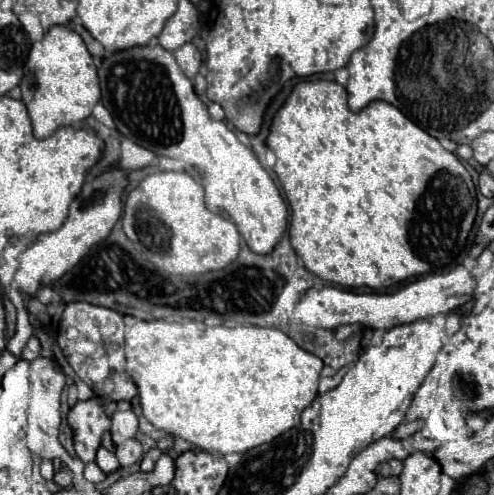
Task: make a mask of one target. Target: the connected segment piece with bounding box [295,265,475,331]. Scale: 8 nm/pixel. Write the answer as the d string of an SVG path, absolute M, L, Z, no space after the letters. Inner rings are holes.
M459 265L445 273L423 275L393 293L351 293L331 285L323 287L321 291L309 289L305 299L295 307L295 317L307 325L323 327L323 329L337 329L339 325L347 325L347 323L349 325L361 323L371 329L387 331L395 325L435 317L437 313L451 313L461 305L473 301L475 299L473 293L475 293L475 277L467 267Z

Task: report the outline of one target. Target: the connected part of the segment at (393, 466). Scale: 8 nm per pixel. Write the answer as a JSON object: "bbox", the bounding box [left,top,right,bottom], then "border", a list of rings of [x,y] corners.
{"bbox":[375,459,403,477],"border":[[[393,459],[393,461],[387,461],[387,463],[381,463],[375,471],[377,471],[377,477],[383,477],[383,475],[399,475],[401,473],[401,467],[403,463]]]}

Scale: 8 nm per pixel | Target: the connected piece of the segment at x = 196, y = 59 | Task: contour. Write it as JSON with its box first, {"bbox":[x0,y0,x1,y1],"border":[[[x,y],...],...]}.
{"bbox":[173,43,201,79],"border":[[[185,43],[173,55],[175,55],[179,67],[183,69],[183,73],[189,79],[193,79],[197,75],[197,71],[199,71],[199,65],[201,65],[201,53],[199,53],[199,49],[193,43]]]}

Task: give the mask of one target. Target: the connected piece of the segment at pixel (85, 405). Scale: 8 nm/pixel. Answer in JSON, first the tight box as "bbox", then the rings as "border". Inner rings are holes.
{"bbox":[69,397,111,463],"border":[[[99,397],[89,401],[77,401],[69,411],[69,423],[75,429],[75,451],[83,463],[95,459],[101,445],[101,435],[111,427],[111,419],[103,413],[105,403]]]}

